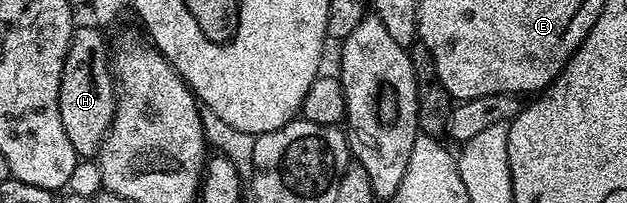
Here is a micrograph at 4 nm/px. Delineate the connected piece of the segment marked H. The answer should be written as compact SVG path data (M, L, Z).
M75 26L68 53L64 57L64 73L60 77L60 125L64 125L64 133L68 133L68 141L72 141L72 149L80 157L97 156L102 142L114 120L116 109L116 84L112 70L112 51L97 26Z

